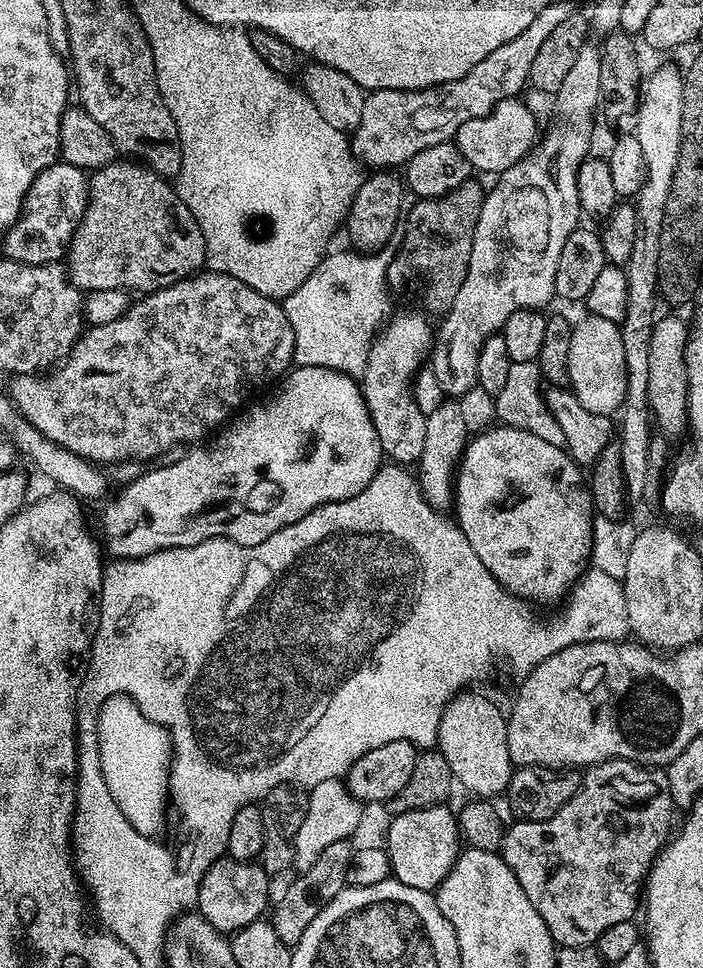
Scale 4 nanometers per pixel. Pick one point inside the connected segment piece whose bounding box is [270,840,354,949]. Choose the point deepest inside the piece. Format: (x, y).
(313, 890)

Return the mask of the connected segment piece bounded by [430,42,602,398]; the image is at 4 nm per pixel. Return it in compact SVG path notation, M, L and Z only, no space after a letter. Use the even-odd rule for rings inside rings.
M589 42L578 50L578 58L574 61L572 69L566 73L566 79L563 80L562 86L554 94L556 100L556 121L548 128L548 133L539 137L538 143L532 151L519 160L514 166L510 166L504 172L499 173L497 182L493 188L490 188L490 194L485 195L482 202L482 214L478 214L478 226L474 230L474 246L470 250L470 270L466 270L466 282L462 282L462 287L454 298L452 305L448 307L447 312L443 313L444 320L434 332L434 343L430 353L430 367L435 378L444 391L445 397L459 398L466 394L466 390L477 387L476 379L478 378L478 354L476 353L476 344L486 342L488 336L495 336L501 331L506 322L506 314L510 314L512 304L508 298L502 298L502 286L500 282L482 282L486 278L486 272L492 272L492 258L490 262L484 262L484 232L486 228L520 228L528 238L534 238L534 250L542 250L546 254L546 274L552 270L558 270L558 257L562 255L562 246L566 246L566 238L581 223L582 213L580 203L578 202L578 170L582 162L589 159L592 148L592 115L596 112L596 107L602 104L600 91L602 90L602 58L600 57L600 44Z

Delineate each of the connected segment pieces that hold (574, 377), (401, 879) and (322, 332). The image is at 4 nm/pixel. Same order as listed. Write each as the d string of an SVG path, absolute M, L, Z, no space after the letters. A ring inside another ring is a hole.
M587 315L586 319L573 325L569 342L568 384L580 405L596 416L613 415L620 409L626 392L626 358L623 353L622 336L619 325L610 319Z
M437 806L401 812L391 819L386 847L395 883L414 886L416 892L435 893L462 851L457 813L448 806Z
M405 191L399 206L400 222L394 228L394 234L387 246L377 253L361 253L356 250L348 252L333 251L325 255L320 264L294 290L294 294L285 296L282 307L294 330L293 361L299 367L322 366L336 369L353 378L363 377L366 359L375 340L376 333L383 327L390 300L388 287L388 268L395 253L400 248L405 233L404 221L409 217L409 210L417 203L419 197L413 192Z

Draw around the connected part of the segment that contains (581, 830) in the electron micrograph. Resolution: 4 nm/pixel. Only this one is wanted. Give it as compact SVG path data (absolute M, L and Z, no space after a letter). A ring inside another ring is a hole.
M607 760L591 765L583 773L575 794L550 818L517 819L516 824L507 825L502 845L504 860L514 870L514 878L526 890L526 898L530 898L534 910L542 914L546 930L550 930L560 948L596 944L610 926L637 915L648 872L670 839L668 827L672 824L672 812L667 771L636 764L633 760Z

